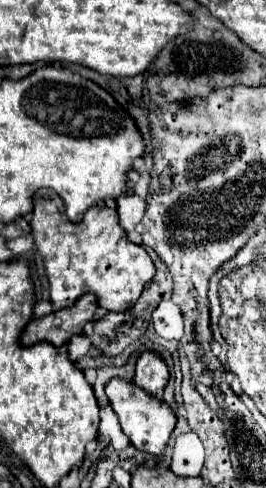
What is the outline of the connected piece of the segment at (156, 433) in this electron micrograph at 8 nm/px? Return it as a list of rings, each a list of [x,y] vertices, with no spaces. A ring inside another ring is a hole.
[[[113,377],[105,385],[105,393],[111,401],[111,407],[119,415],[119,423],[121,423],[123,433],[129,437],[133,447],[137,447],[139,451],[151,453],[151,455],[161,455],[163,449],[167,447],[167,441],[169,441],[169,437],[175,429],[175,423],[177,423],[177,417],[171,411],[171,407],[163,399],[151,397],[147,391],[143,391],[137,385],[133,385],[131,381],[125,381],[119,377]]]

